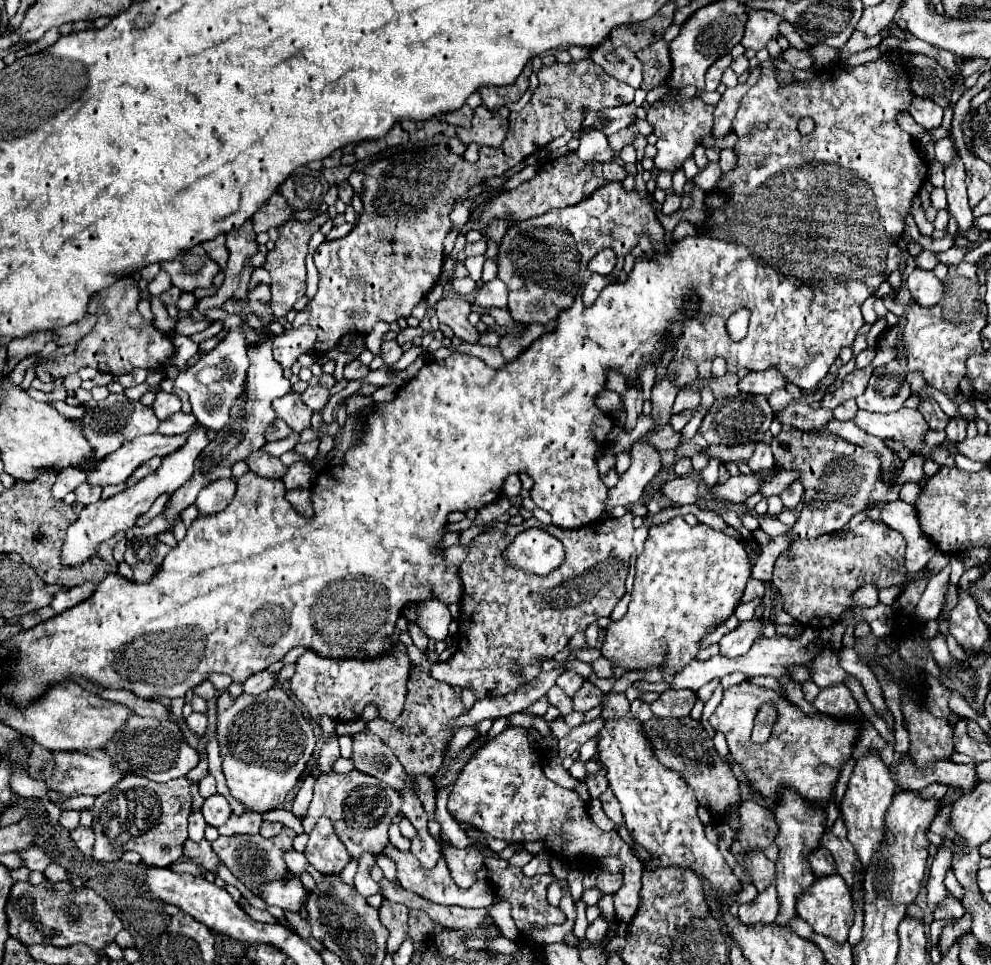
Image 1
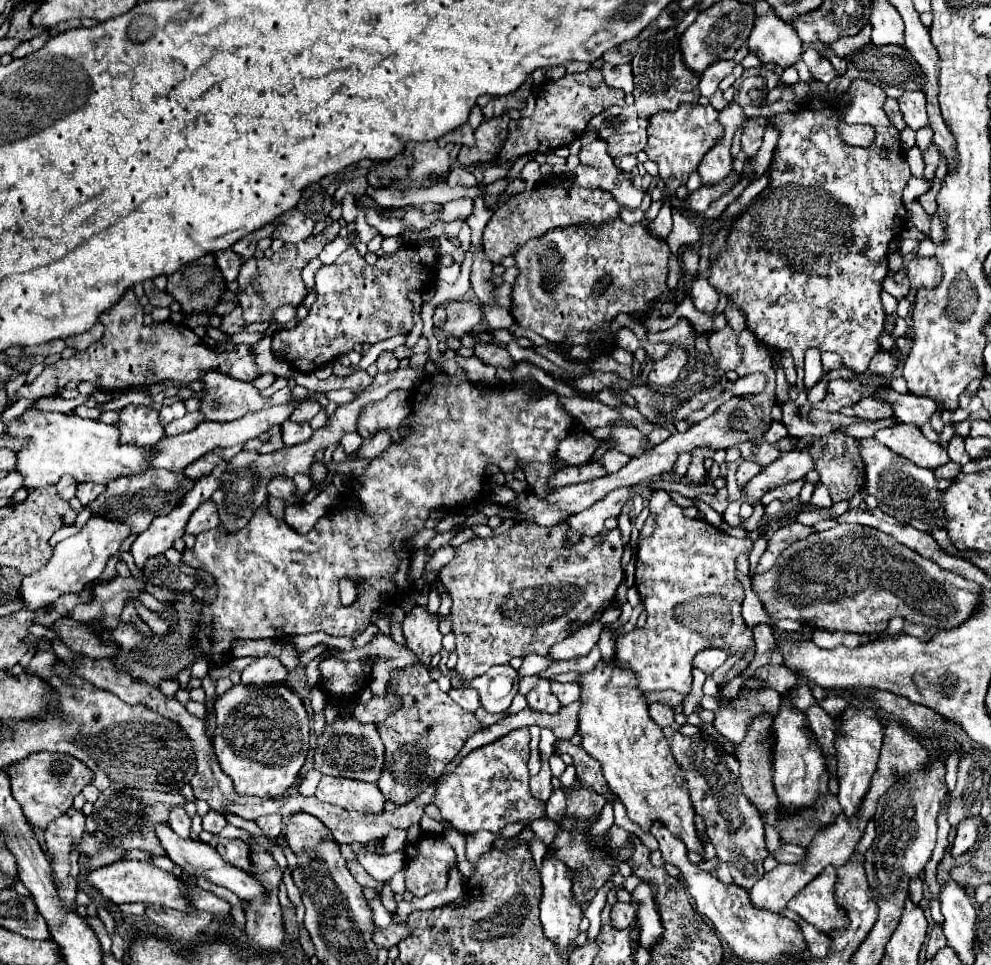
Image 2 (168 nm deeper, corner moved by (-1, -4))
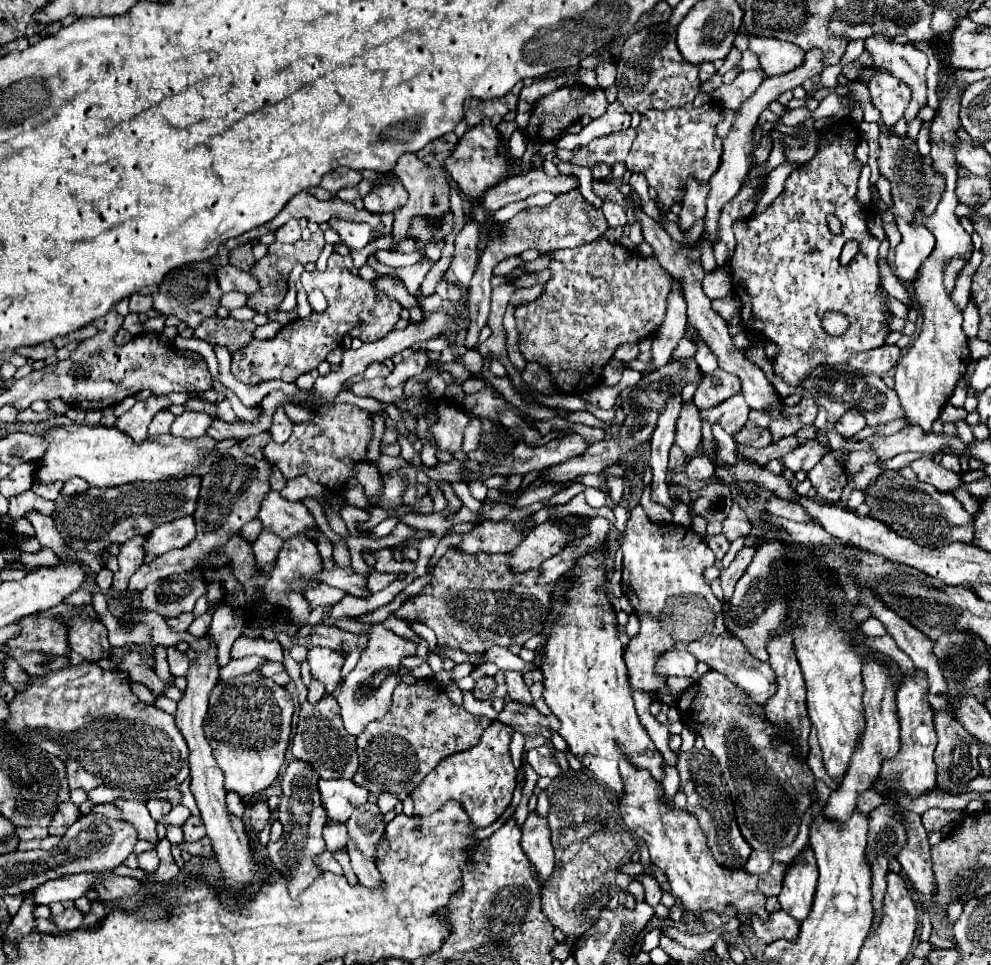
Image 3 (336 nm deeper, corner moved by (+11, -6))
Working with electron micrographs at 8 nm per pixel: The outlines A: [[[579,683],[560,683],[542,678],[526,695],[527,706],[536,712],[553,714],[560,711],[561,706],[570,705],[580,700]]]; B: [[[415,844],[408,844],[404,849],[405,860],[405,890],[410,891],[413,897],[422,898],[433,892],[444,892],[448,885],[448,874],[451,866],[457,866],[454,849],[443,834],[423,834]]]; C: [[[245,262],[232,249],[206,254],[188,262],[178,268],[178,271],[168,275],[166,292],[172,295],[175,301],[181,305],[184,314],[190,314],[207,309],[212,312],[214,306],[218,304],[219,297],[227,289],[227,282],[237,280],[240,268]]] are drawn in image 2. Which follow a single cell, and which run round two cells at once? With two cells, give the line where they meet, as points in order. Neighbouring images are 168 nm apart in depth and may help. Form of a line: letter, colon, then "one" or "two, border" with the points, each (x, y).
A: two, border (550, 680), (550, 690), (561, 705)
B: one
C: two, border (213, 253), (217, 267), (226, 282)

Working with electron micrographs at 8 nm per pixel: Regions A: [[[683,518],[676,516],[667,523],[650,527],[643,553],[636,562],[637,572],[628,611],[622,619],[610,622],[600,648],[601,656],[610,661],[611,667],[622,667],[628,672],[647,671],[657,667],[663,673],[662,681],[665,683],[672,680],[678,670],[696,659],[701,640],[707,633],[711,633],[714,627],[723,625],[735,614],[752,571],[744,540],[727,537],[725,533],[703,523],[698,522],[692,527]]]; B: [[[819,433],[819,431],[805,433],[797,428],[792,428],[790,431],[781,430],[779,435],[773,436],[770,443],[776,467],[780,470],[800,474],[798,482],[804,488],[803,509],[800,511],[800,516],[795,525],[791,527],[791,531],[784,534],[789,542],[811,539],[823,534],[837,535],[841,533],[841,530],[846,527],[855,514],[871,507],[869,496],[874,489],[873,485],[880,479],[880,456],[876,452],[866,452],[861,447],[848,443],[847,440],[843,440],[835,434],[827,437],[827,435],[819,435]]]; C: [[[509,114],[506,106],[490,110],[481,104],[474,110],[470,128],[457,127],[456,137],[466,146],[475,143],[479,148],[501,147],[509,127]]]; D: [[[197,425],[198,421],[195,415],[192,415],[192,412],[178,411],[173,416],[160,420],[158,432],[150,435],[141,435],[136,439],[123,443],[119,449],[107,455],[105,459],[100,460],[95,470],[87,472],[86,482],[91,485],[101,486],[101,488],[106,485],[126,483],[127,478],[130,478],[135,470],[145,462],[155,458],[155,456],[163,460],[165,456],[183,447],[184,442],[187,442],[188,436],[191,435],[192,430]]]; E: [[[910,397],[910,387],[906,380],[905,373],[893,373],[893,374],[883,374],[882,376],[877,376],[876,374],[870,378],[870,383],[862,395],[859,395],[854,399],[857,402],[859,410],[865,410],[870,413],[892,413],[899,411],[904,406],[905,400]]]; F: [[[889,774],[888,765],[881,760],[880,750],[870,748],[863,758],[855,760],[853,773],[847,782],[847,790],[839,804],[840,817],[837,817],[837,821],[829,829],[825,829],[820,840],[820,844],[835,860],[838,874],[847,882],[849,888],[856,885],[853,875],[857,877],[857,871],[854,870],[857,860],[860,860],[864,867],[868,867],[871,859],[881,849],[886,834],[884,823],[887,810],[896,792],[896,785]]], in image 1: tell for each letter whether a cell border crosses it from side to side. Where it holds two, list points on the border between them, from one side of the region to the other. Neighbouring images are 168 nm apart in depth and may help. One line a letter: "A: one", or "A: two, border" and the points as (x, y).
A: one
B: one
C: one
D: two, border (191, 430), (171, 435), (157, 432)
E: one
F: two, border (840, 815), (846, 829), (847, 838), (858, 859)

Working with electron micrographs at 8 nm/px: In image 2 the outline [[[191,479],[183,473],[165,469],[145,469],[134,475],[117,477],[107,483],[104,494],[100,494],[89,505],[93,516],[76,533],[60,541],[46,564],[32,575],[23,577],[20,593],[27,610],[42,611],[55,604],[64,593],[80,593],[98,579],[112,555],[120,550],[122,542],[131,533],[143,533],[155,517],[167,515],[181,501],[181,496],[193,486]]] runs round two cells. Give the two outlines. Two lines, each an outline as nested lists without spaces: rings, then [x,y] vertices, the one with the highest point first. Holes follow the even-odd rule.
[[[145,469],[134,475],[117,477],[111,483],[107,483],[104,494],[100,494],[89,505],[93,516],[100,515],[113,520],[120,520],[131,528],[131,533],[143,533],[148,529],[155,517],[167,515],[181,501],[181,496],[193,486],[191,479],[183,473],[174,473],[165,469]]]
[[[96,515],[76,533],[60,541],[46,564],[32,575],[23,577],[20,593],[27,610],[42,611],[55,604],[64,593],[80,593],[98,579],[112,555],[120,550],[122,542],[131,535],[131,528],[120,520],[113,520]]]

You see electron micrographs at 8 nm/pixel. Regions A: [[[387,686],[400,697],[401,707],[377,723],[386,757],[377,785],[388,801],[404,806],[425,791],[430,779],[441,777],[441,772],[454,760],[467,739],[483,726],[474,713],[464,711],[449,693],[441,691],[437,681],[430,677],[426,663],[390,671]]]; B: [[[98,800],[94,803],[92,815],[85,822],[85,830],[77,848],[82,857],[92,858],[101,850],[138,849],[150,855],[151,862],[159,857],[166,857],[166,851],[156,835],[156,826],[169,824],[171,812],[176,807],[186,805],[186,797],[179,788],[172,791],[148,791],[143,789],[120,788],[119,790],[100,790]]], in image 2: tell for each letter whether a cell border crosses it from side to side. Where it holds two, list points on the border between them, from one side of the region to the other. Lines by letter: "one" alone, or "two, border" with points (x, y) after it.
A: one
B: one

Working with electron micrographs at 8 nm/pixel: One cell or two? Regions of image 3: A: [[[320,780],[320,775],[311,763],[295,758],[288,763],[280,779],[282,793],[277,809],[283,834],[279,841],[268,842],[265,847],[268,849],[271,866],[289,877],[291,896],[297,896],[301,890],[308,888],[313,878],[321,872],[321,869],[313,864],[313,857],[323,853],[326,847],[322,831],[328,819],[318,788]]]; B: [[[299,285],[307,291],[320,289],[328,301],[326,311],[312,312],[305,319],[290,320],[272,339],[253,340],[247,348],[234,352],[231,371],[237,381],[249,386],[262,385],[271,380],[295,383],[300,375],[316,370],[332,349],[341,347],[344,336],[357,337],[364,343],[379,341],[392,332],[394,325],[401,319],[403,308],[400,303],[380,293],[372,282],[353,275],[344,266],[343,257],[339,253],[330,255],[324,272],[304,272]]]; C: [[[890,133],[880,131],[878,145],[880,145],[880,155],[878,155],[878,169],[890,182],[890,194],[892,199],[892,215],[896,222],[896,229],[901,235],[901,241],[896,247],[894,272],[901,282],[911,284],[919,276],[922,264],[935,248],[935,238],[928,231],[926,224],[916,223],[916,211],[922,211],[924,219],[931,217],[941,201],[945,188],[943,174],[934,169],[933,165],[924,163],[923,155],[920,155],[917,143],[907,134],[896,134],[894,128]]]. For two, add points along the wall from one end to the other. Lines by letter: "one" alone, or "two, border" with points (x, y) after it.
A: one
B: one
C: one

